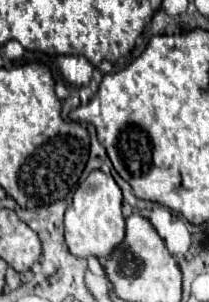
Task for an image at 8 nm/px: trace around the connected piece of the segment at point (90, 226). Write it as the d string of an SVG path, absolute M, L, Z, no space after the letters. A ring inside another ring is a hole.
M91 171L89 177L77 185L73 201L65 211L65 241L69 251L77 257L107 257L113 247L125 237L125 219L121 213L121 189L111 175L103 171Z

